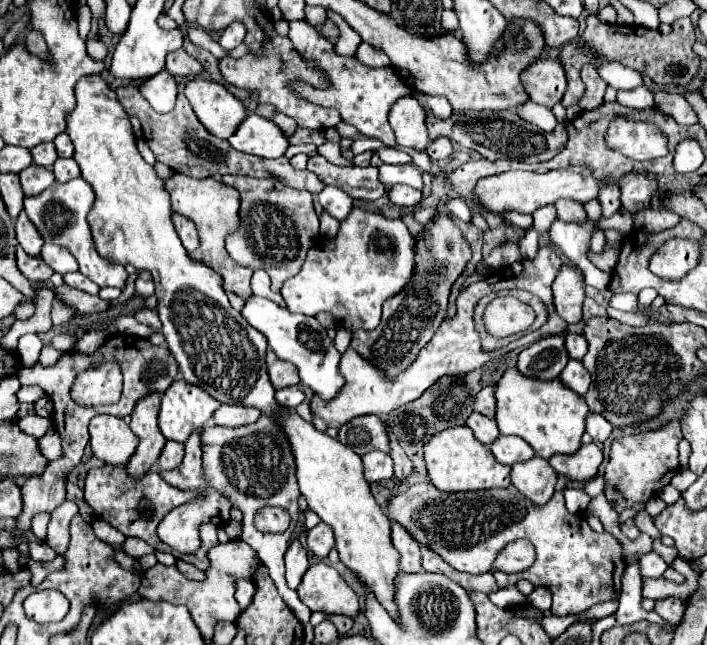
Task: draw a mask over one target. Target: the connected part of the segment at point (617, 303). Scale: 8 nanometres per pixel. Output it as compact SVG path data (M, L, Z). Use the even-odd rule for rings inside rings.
M614 294L610 298L610 306L624 312L636 312L636 296L632 294Z

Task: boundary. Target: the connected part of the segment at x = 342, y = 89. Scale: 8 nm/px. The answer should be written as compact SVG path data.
M306 20L290 22L288 38L296 46L296 50L310 62L316 62L324 72L328 72L332 80L332 88L328 90L316 90L316 88L298 88L296 94L302 94L302 98L308 98L308 102L318 106L332 106L338 108L342 114L342 120L356 126L364 136L378 138L386 146L396 146L394 132L388 124L388 112L396 98L410 94L412 90L406 86L404 78L394 68L370 68L364 66L356 56L340 56L334 52L334 44L320 34L318 28L308 24Z

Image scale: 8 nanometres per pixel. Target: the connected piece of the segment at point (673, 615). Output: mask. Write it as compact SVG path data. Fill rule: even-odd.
M664 598L664 600L658 600L656 606L654 606L654 612L664 618L666 622L670 622L672 626L678 626L682 616L684 616L684 610L686 610L686 604L678 598Z

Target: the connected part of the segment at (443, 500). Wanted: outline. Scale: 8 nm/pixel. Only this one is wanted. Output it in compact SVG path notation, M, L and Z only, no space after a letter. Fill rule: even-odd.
M422 482L408 486L406 492L394 496L390 500L390 520L400 520L412 532L412 536L422 546L432 546L436 554L440 554L450 566L454 566L460 572L468 574L494 574L500 588L506 588L510 584L516 584L520 578L530 580L534 586L546 586L552 596L552 614L556 616L568 616L568 614L580 614L588 610L592 604L614 600L620 596L620 582L624 574L624 558L620 550L620 542L608 534L608 532L594 532L584 514L570 514L564 506L562 492L554 492L554 496L544 506L532 504L528 498L524 498L514 486L504 488L492 488L492 490L478 490L478 492L440 492L434 484ZM526 538L536 548L536 562L530 566L530 570L518 572L518 574L506 574L494 568L494 560L498 552L512 540Z

